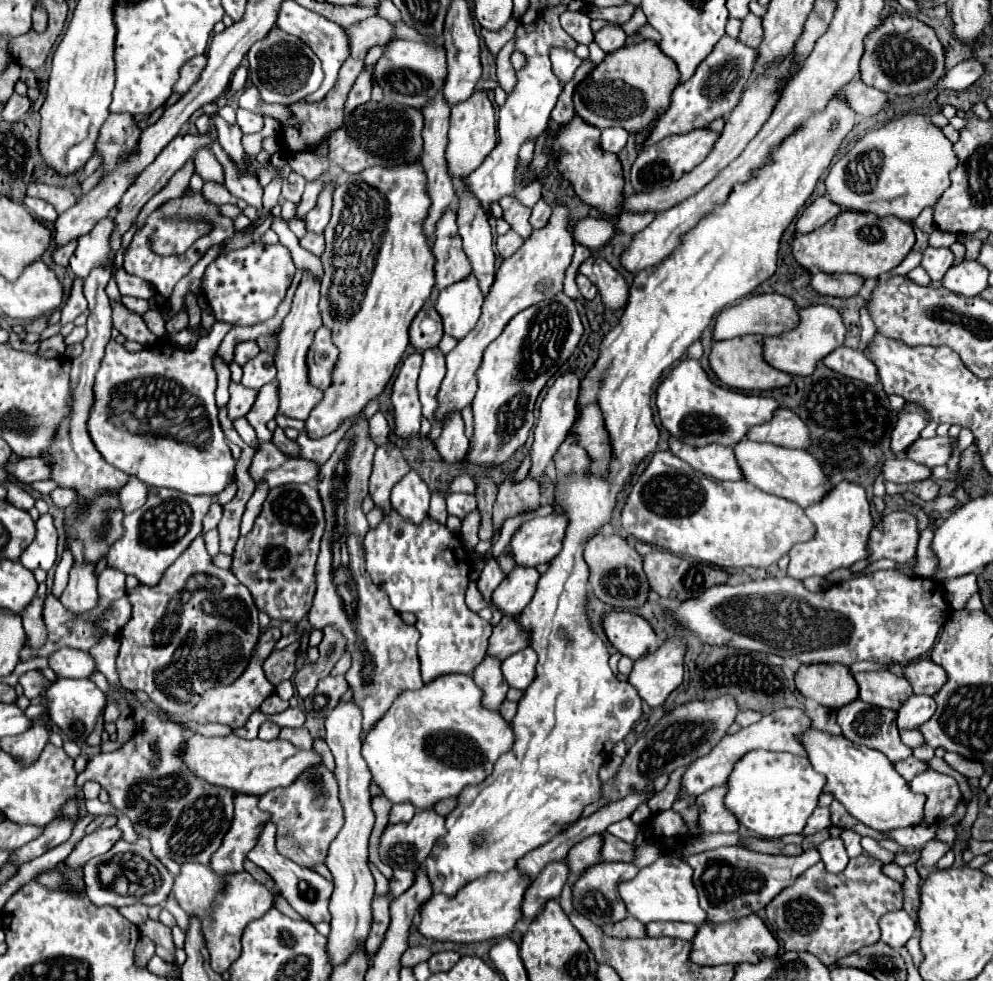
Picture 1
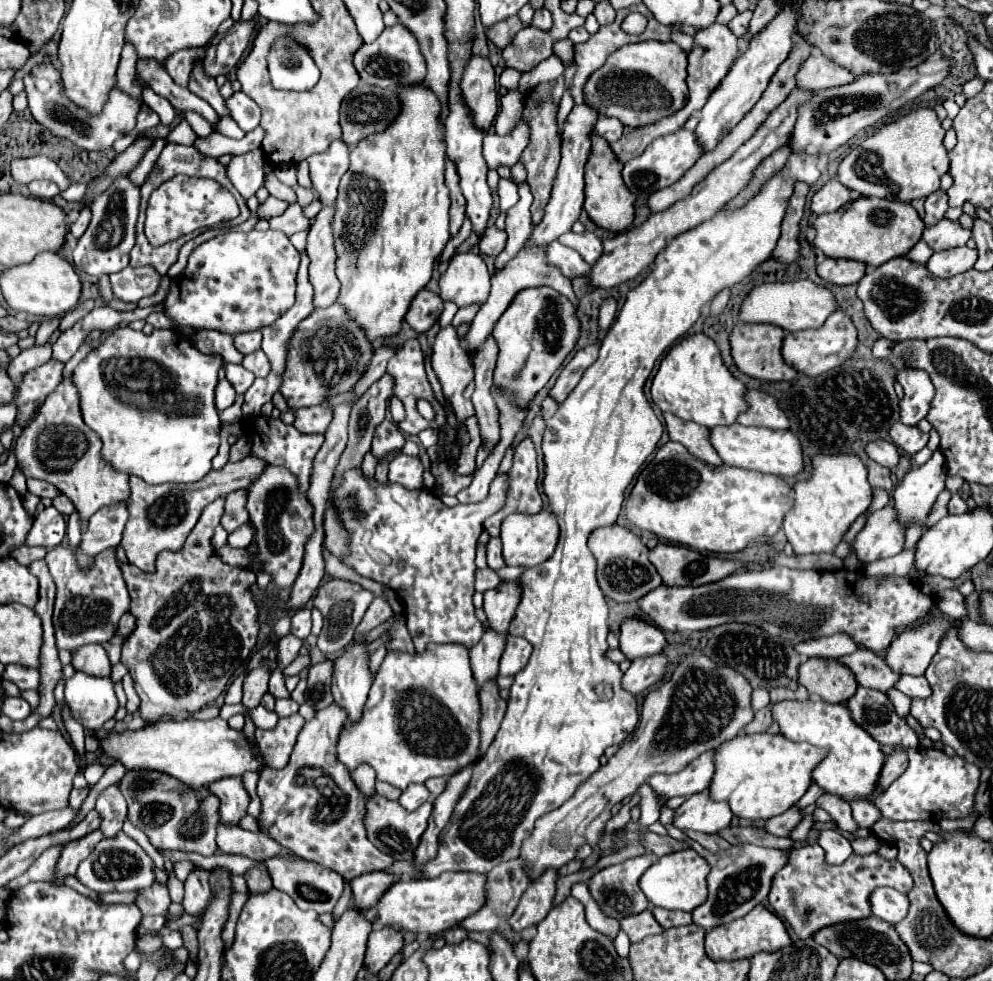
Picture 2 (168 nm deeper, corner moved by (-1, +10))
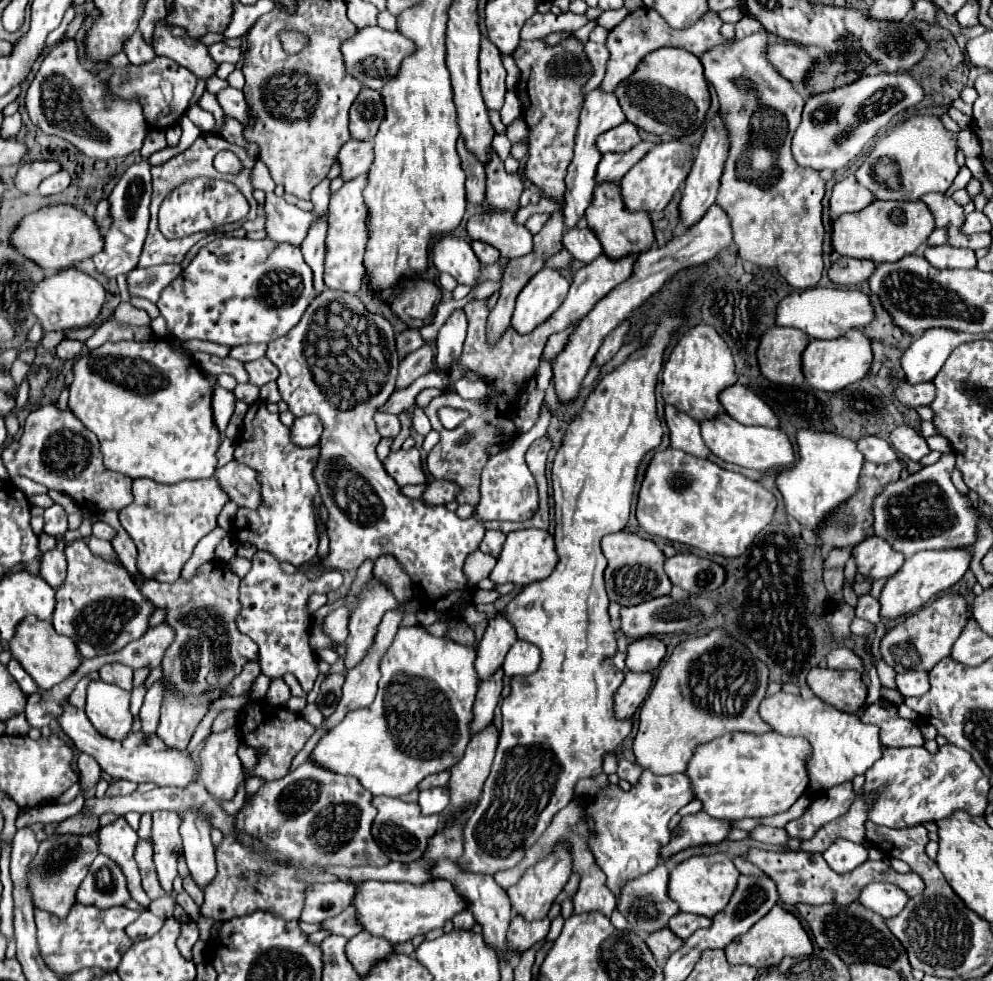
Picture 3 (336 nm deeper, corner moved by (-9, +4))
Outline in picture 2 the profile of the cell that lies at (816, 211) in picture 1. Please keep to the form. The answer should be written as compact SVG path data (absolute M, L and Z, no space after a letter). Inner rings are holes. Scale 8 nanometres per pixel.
M831 179L825 183L811 199L811 213L813 215L823 215L823 213L833 213L847 205L851 201L851 191L843 187L837 179Z

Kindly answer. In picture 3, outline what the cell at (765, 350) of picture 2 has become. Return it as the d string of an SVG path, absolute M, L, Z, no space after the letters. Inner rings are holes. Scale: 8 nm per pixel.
M771 327L761 337L757 349L761 373L773 383L801 385L801 355L807 345L809 337L803 331L789 327Z

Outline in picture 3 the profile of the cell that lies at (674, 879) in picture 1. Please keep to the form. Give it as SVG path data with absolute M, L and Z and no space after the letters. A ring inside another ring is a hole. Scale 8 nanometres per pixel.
M725 853L695 855L673 867L671 879L669 879L669 897L673 901L677 901L681 911L685 911L685 913L713 917L713 915L717 915L717 911L725 909L725 903L729 903L733 891L737 889L739 875L741 873L733 865L733 859Z

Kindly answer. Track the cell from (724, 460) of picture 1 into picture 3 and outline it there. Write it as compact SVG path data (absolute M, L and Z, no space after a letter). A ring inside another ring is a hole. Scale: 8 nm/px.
M665 405L665 421L669 427L669 439L673 449L681 449L703 459L709 455L709 449L699 433L699 423L695 419L677 411L673 405Z

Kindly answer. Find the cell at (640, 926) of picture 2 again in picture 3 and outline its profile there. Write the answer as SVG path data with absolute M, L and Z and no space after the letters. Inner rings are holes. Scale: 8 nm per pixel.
M665 927L665 929L661 929L661 931L651 933L651 935L645 939L645 943L647 943L649 949L653 951L657 963L665 963L665 959L669 959L669 955L671 955L673 951L677 951L677 947L681 947L683 939L679 939L677 935L673 935L671 929Z

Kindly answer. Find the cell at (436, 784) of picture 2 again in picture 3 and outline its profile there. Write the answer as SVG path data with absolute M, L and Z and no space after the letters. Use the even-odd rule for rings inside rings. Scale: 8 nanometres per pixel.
M441 771L441 773L437 773L437 775L429 775L429 777L425 777L417 787L419 789L429 789L429 787L441 787L441 785L445 785L449 781L449 771Z

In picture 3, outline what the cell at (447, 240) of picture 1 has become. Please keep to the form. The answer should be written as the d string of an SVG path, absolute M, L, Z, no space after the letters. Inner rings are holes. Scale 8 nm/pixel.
M461 135L457 141L457 153L461 157L463 169L467 173L467 199L471 203L483 203L485 199L485 169L483 163L477 159L477 155L473 155L467 147L465 147L465 137Z

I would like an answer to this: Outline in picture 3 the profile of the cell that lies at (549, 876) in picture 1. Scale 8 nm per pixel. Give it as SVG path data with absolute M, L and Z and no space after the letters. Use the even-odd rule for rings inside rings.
M513 917L511 925L507 929L507 947L515 953L525 953L535 943L543 941L549 933L549 919L527 923L521 917Z

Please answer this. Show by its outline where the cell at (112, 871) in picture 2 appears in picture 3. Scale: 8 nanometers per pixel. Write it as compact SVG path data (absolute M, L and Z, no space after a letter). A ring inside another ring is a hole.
M97 855L77 891L77 901L81 905L109 909L125 905L129 899L131 895L127 891L127 881L121 875L121 869L109 857Z

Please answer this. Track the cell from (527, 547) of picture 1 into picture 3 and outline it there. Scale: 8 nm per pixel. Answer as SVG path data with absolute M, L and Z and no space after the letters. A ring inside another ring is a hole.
M541 529L513 531L513 533L507 535L507 539L501 547L501 555L497 557L497 565L489 573L489 579L495 585L513 583L517 587L523 587L523 585L545 579L549 575L549 571L553 571L555 563L557 563L557 553L555 553L553 535L549 531L541 531Z

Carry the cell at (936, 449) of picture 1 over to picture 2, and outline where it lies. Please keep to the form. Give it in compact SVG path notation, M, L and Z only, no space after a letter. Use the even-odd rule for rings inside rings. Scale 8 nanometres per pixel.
M895 423L889 429L889 435L893 443L907 455L915 455L927 445L927 433L923 433L919 427L907 427L903 423Z

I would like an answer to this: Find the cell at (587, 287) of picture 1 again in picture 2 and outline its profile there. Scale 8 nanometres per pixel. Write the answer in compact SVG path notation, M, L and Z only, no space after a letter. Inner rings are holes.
M553 241L549 245L547 259L549 259L549 263L557 265L561 269L561 273L569 279L589 277L589 273L591 273L591 265L585 265L585 261L581 261L581 255L577 251L559 245L559 241Z

